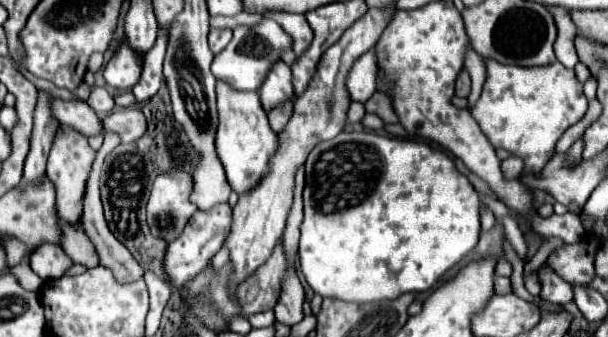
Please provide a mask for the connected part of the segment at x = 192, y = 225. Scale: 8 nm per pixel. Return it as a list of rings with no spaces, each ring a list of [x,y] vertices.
[[[227,202],[217,204],[207,212],[197,210],[193,214],[193,218],[189,220],[187,228],[183,230],[183,234],[167,246],[165,272],[171,278],[171,282],[175,282],[177,288],[183,288],[187,284],[187,280],[191,280],[191,276],[199,274],[205,268],[205,264],[219,252],[219,248],[225,244],[229,232],[231,232],[231,206]]]

